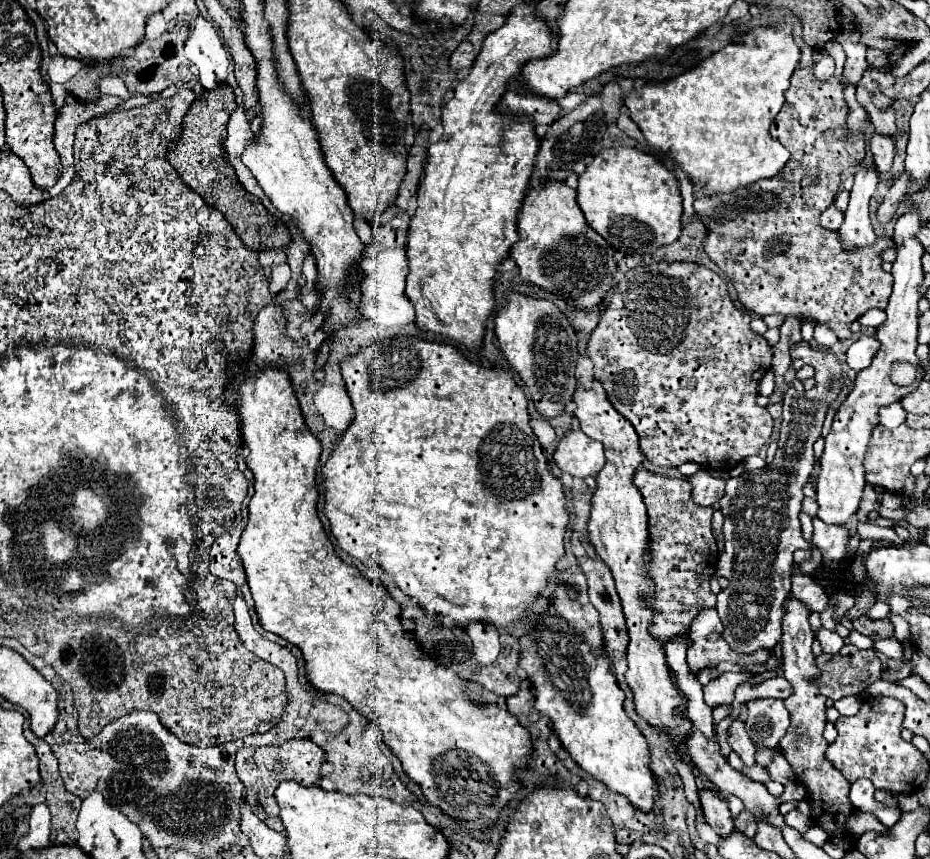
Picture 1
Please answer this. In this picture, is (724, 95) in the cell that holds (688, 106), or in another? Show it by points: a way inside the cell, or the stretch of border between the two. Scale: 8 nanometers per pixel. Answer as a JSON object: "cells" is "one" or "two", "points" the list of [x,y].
{"cells":"one","points":[[705,104]]}

